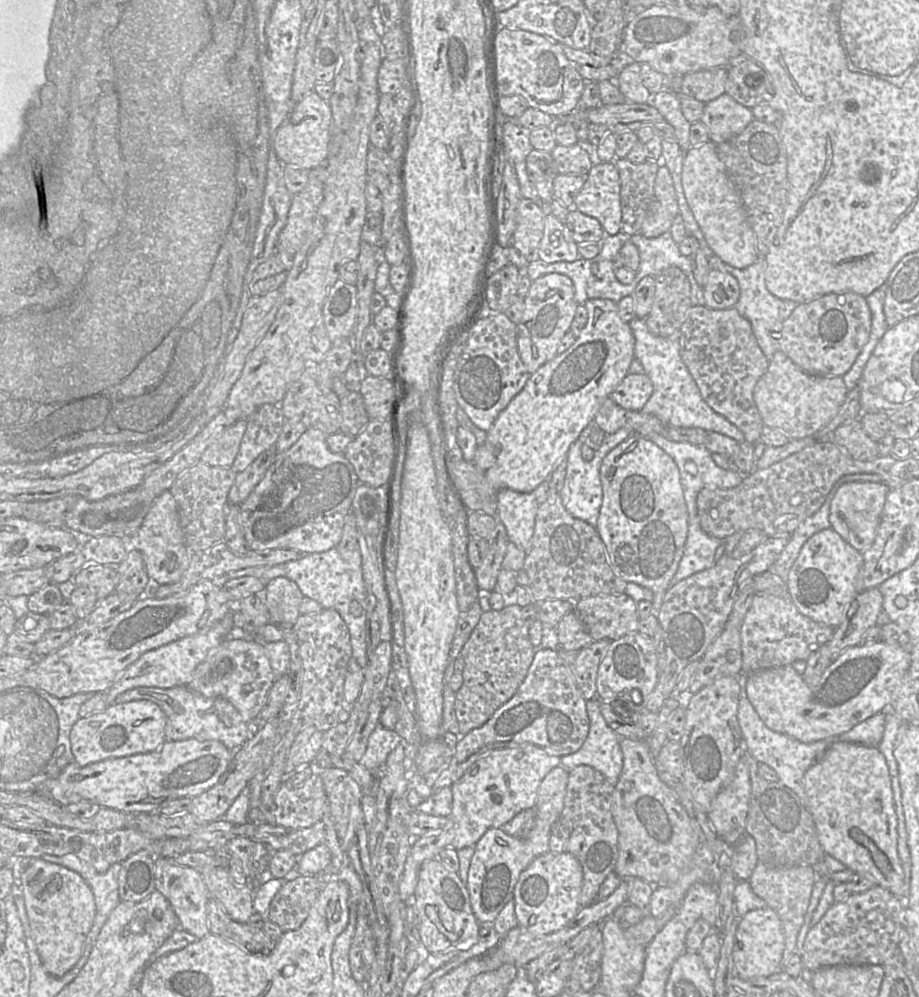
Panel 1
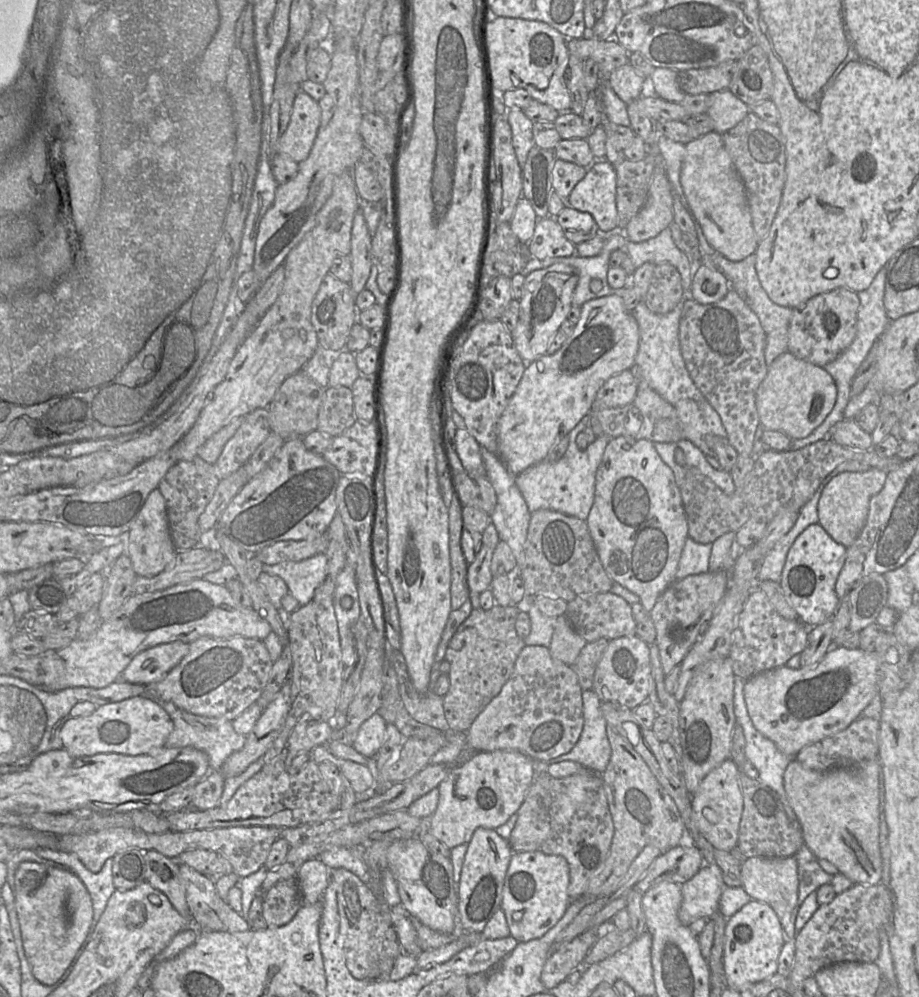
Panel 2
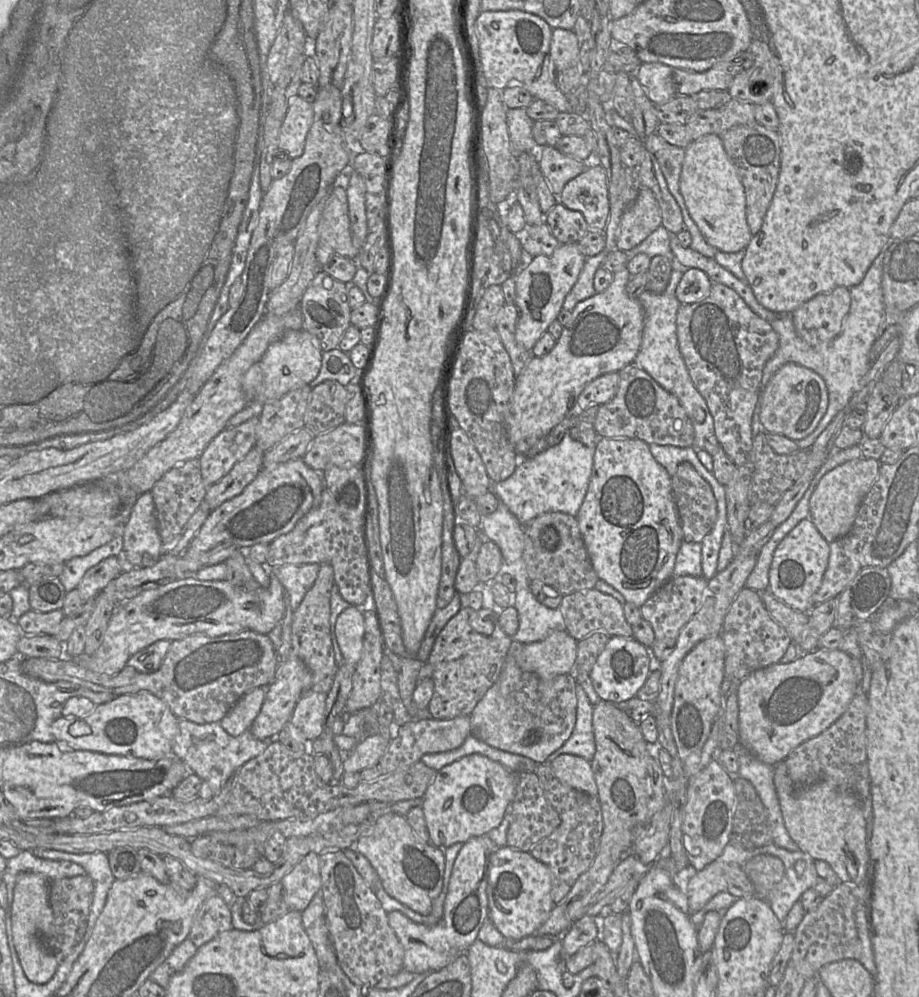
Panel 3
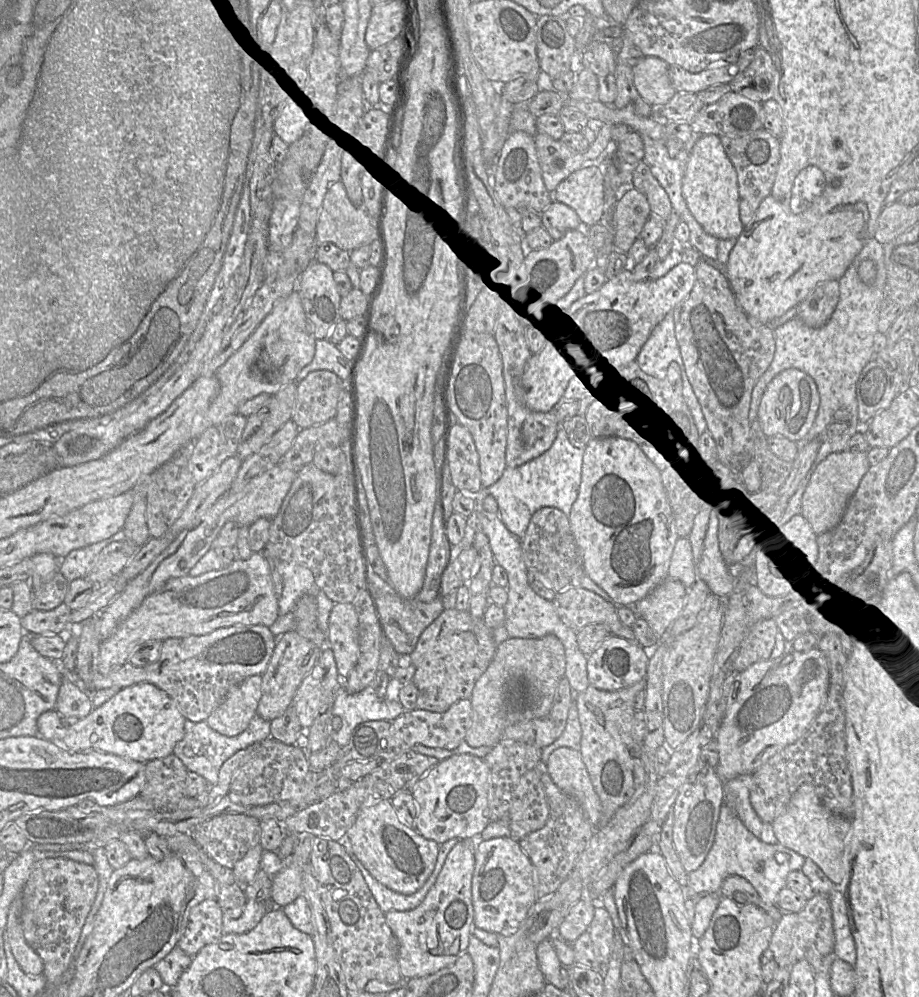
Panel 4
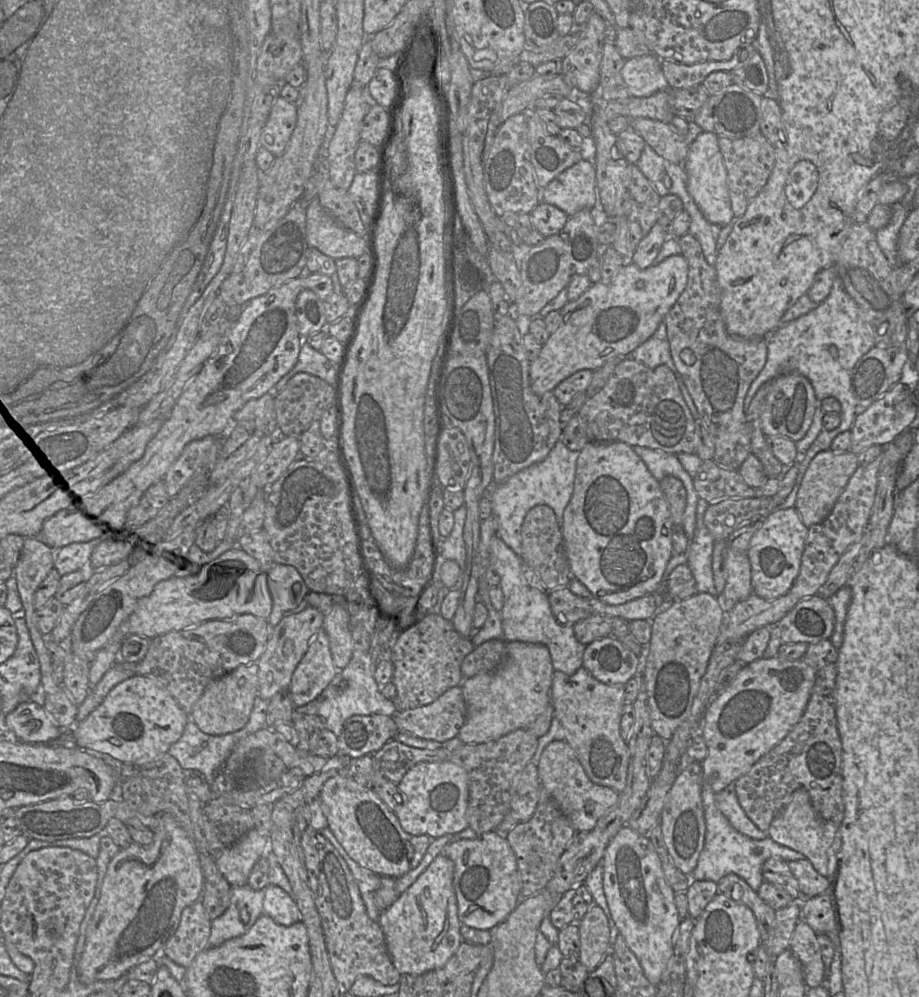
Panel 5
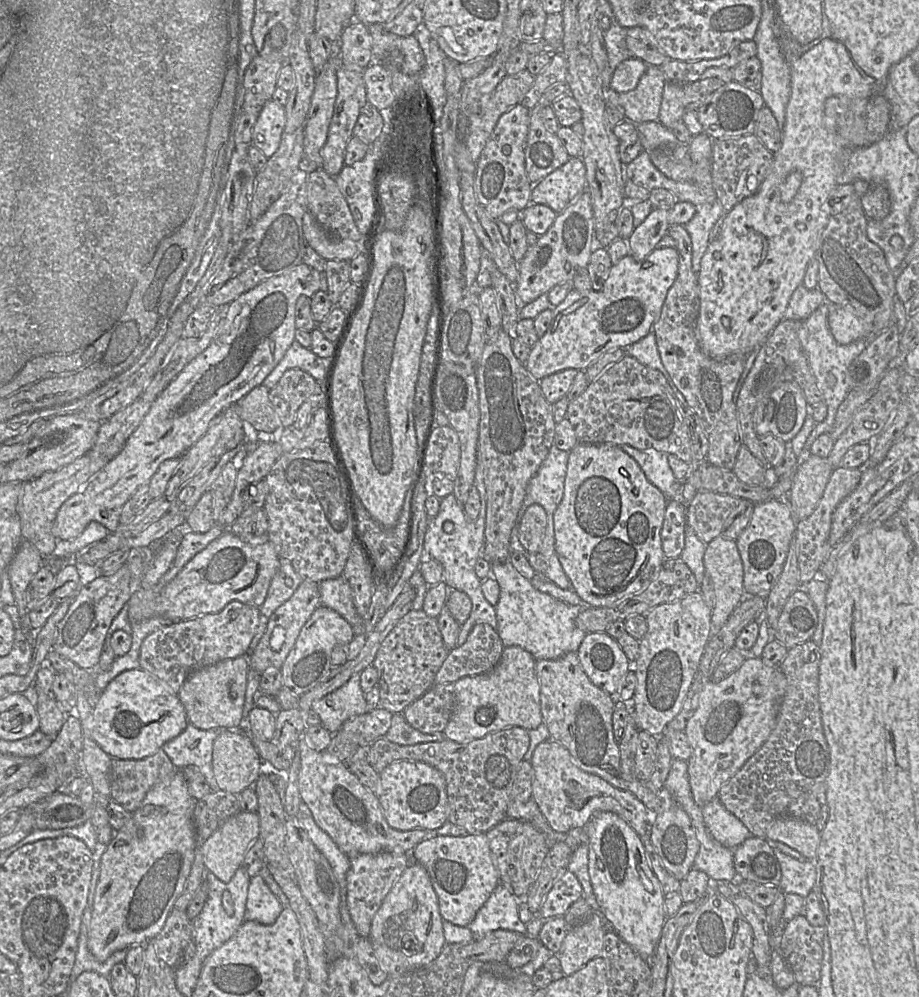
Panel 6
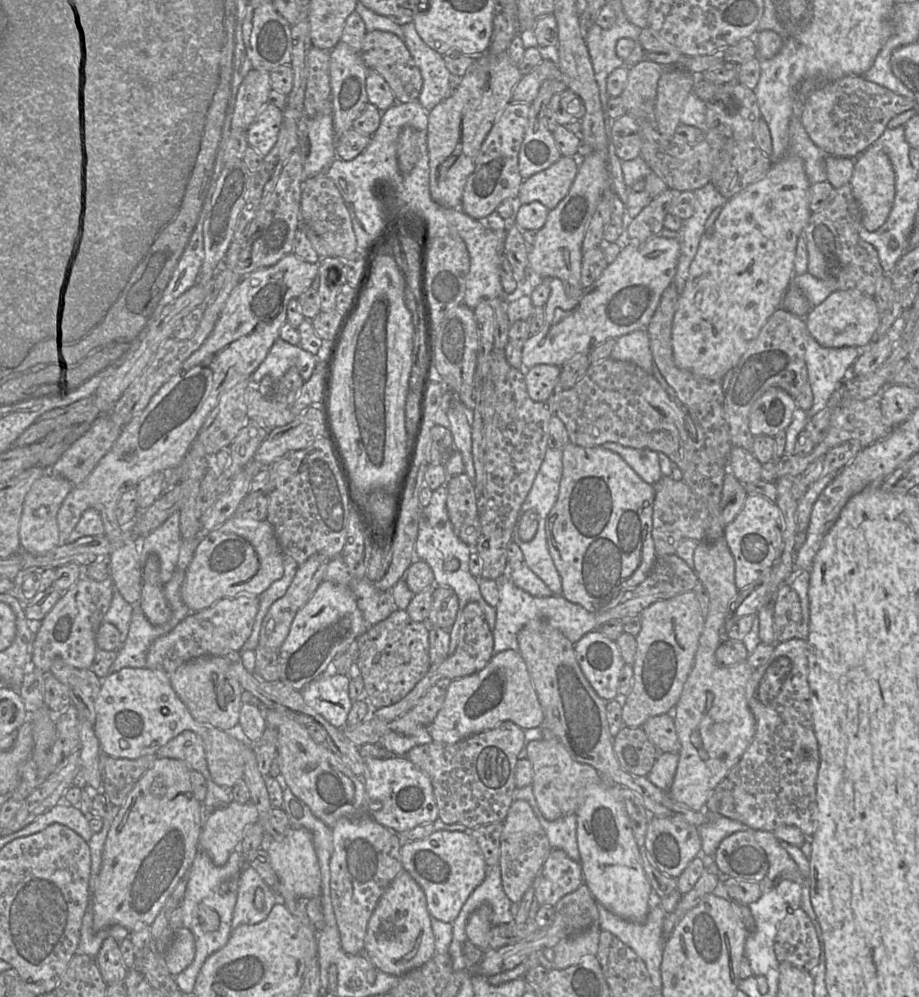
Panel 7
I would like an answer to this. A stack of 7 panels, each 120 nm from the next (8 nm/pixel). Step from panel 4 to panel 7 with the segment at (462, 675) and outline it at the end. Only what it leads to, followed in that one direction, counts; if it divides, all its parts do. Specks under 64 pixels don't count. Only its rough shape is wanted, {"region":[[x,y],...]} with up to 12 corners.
{"region":[[395,610],[357,637],[374,709],[426,675],[429,630]]}

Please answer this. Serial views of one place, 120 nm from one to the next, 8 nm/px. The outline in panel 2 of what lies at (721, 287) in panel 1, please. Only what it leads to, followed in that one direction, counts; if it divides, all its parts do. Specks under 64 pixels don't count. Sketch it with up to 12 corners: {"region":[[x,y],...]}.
{"region":[[699,265],[692,277],[692,299],[720,301],[730,289],[726,275]]}

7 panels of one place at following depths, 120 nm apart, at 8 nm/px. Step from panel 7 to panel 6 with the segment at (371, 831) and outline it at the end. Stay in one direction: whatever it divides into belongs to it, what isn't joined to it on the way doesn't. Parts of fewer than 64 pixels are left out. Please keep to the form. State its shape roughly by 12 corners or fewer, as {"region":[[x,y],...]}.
{"region":[[410,854],[350,858],[346,902],[358,934],[372,920]]}

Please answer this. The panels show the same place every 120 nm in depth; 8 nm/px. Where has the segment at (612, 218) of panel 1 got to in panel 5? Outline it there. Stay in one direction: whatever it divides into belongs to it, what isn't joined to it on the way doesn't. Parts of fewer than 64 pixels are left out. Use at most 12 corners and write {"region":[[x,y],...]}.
{"region":[[582,159],[541,190],[568,216],[598,200],[595,166]]}

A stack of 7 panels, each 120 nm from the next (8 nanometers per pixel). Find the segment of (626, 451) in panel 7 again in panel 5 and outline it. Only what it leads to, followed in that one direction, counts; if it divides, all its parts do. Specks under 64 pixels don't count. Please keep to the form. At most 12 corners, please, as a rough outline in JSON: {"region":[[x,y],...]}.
{"region":[[632,446],[659,482],[666,476],[693,477],[676,454]]}

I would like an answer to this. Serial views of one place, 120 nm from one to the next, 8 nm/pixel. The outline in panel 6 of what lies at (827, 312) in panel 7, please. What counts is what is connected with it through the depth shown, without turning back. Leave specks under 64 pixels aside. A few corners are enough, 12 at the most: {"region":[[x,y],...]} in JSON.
{"region":[[837,305],[828,326],[841,345],[875,335],[869,324]]}

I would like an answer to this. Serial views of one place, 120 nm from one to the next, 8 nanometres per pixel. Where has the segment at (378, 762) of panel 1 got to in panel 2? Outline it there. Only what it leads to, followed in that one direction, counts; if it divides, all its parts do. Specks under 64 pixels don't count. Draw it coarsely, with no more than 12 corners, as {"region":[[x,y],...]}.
{"region":[[378,712],[360,726],[353,749],[375,760],[386,724]]}

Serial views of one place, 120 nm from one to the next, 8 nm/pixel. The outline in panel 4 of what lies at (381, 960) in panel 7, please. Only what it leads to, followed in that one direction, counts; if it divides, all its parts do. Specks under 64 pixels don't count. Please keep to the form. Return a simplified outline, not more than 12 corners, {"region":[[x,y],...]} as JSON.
{"region":[[458,842],[423,902],[385,919],[405,979],[452,965],[476,928],[475,848]]}

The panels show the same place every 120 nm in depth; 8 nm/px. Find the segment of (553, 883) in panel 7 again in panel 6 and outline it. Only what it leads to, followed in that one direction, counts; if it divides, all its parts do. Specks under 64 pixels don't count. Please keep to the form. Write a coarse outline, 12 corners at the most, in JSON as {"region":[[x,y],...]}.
{"region":[[568,869],[555,882],[539,912],[564,916],[583,895]]}

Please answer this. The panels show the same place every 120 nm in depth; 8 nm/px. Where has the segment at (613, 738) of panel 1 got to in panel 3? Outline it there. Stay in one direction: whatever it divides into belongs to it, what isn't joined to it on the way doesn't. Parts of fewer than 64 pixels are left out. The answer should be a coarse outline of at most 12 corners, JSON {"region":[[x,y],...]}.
{"region":[[577,684],[571,736],[546,762],[573,754],[591,762],[596,752],[593,708]]}

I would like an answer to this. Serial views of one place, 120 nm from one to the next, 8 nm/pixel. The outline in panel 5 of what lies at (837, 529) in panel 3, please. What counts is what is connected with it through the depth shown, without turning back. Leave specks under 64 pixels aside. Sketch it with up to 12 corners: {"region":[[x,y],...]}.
{"region":[[821,451],[795,509],[806,527],[827,518],[859,466],[849,451]]}

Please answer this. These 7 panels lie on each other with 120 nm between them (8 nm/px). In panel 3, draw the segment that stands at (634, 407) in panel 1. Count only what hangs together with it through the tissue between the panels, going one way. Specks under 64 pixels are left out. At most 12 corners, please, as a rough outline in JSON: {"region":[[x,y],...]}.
{"region":[[618,372],[589,382],[576,405],[586,410],[608,403],[616,394]]}

